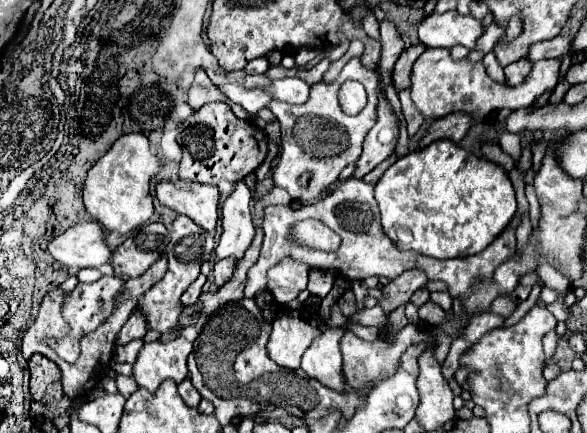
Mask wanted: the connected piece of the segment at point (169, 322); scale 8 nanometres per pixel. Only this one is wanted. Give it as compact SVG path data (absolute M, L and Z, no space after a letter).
M178 216L174 220L174 230L172 230L170 242L168 242L168 260L170 260L168 272L144 296L138 298L138 308L136 308L136 312L140 312L146 318L148 328L160 332L162 342L168 342L168 340L174 340L180 336L180 332L182 332L180 314L184 310L180 296L200 276L200 266L202 266L202 262L208 262L212 258L212 252L214 252L214 238L204 228L200 228L188 216Z

